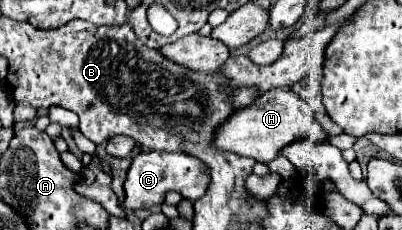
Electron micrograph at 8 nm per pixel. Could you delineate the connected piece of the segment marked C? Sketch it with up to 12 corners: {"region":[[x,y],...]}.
{"region":[[140,152],[124,182],[124,210],[196,202],[210,168],[184,152]]}

